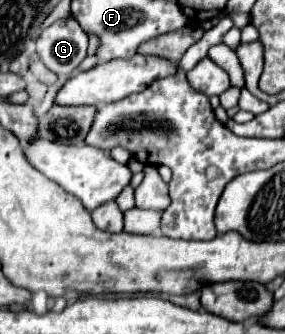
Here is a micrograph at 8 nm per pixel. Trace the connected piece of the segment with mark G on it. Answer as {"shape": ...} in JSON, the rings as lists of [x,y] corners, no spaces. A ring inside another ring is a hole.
{"shape":[[[75,18],[57,20],[37,38],[37,52],[57,76],[71,76],[87,56],[87,34]]]}

